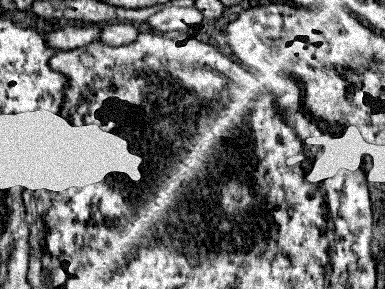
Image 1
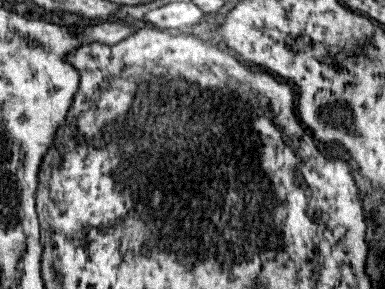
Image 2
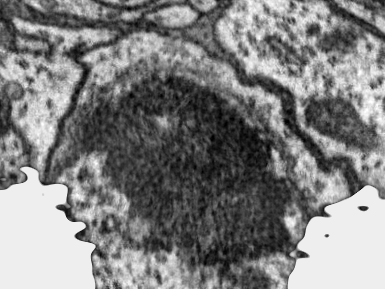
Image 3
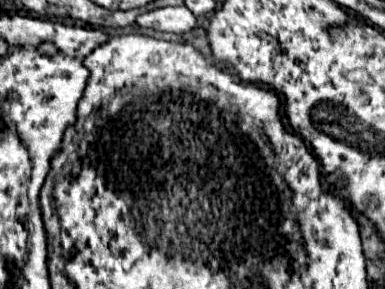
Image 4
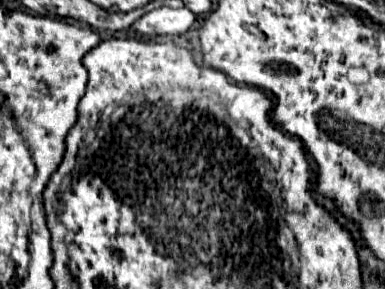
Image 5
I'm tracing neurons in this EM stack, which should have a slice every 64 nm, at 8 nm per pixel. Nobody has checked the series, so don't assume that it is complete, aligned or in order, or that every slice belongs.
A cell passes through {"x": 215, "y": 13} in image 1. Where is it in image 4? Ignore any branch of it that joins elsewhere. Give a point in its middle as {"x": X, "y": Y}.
{"x": 195, "y": 0}

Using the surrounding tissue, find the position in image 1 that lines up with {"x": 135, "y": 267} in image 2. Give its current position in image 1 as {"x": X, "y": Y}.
{"x": 145, "y": 260}

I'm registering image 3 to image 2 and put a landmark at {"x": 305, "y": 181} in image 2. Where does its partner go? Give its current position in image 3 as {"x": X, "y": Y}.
{"x": 304, "y": 179}

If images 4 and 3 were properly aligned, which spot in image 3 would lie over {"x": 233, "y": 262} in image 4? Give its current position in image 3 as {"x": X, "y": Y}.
{"x": 231, "y": 259}

